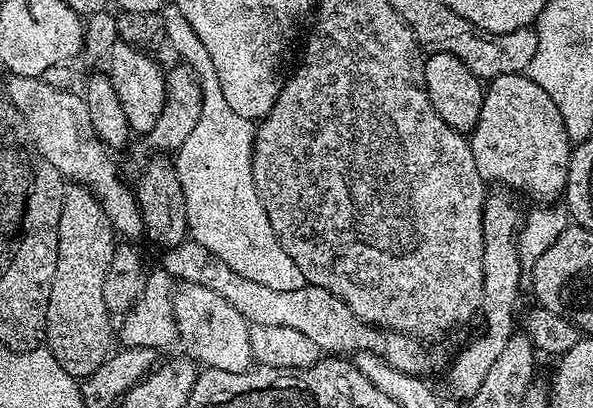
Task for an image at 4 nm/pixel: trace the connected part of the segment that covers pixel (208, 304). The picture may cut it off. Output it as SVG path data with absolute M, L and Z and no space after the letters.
M184 282L188 286L188 317L181 319L180 309L172 309L176 319L176 335L179 344L184 344L183 352L193 361L209 369L245 373L253 364L252 348L248 331L249 322L228 302L225 297L194 283Z

